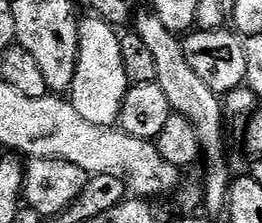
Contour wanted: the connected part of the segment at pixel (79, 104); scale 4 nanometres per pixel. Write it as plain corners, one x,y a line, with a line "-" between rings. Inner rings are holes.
88,16
80,25
80,55
77,72
70,89
72,107
90,124
115,127
121,121
124,99
130,89
130,79
124,66
122,40
111,22

